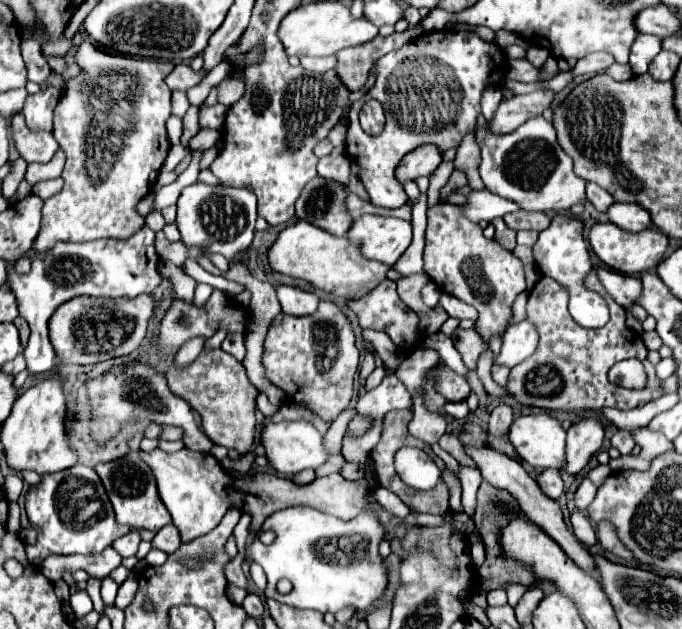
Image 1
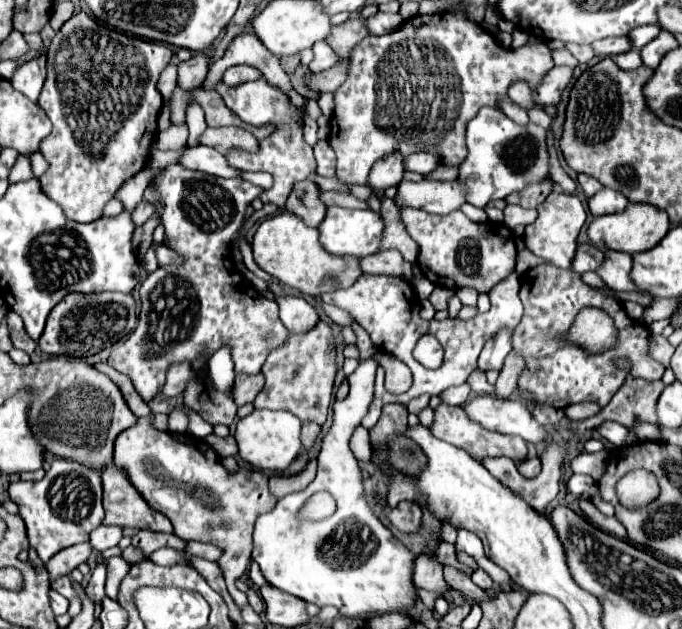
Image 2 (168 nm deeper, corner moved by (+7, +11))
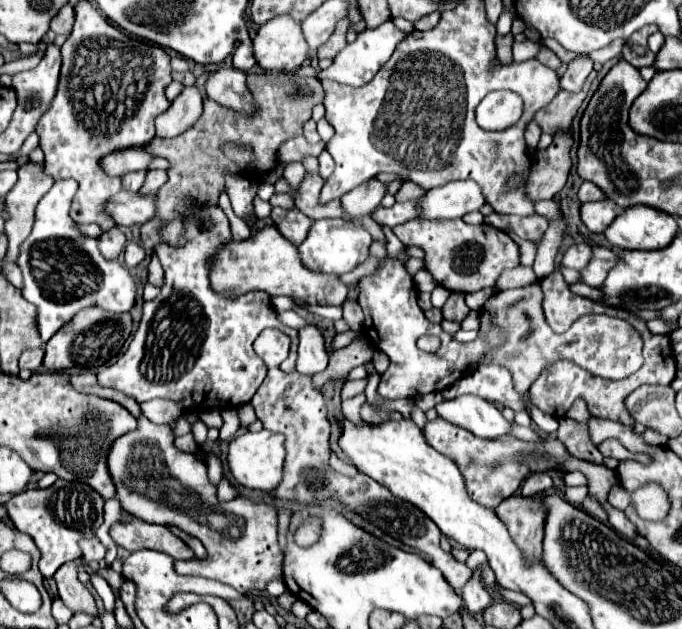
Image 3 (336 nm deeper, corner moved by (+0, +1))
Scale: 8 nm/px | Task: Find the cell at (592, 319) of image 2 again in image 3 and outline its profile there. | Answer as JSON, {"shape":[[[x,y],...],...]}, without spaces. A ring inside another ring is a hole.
{"shape":[[[534,282],[524,288],[500,290],[490,298],[482,308],[482,326],[480,332],[486,332],[492,324],[500,326],[508,334],[508,342],[498,350],[490,352],[486,360],[492,360],[500,366],[506,366],[514,378],[514,386],[520,394],[528,392],[534,380],[540,376],[544,366],[550,366],[558,360],[572,360],[584,370],[602,376],[602,378],[626,378],[642,366],[642,338],[636,328],[632,328],[622,318],[614,316],[582,316],[578,318],[570,332],[556,334],[544,320],[542,314],[542,290],[540,282]]]}

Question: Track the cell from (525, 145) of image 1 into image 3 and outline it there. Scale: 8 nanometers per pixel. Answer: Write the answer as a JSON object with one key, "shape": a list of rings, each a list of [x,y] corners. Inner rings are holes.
{"shape":[[[474,180],[448,182],[446,186],[432,188],[422,200],[424,220],[452,220],[468,212],[480,210],[486,202],[480,186]]]}

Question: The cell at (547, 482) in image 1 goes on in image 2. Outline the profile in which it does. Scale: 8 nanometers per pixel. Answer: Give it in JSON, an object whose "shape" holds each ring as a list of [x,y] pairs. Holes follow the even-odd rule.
{"shape":[[[539,458],[523,460],[517,468],[519,468],[519,472],[521,472],[525,478],[535,478],[535,476],[541,472],[541,460],[539,460]]]}

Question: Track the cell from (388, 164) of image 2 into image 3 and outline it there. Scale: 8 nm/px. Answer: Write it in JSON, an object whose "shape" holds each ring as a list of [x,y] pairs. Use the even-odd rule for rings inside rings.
{"shape":[[[372,178],[370,182],[364,182],[358,188],[350,190],[348,194],[344,194],[340,198],[340,202],[342,202],[344,210],[354,220],[358,220],[364,214],[372,214],[372,210],[376,210],[380,206],[380,202],[382,202],[382,198],[386,194],[388,194],[388,184]]]}

